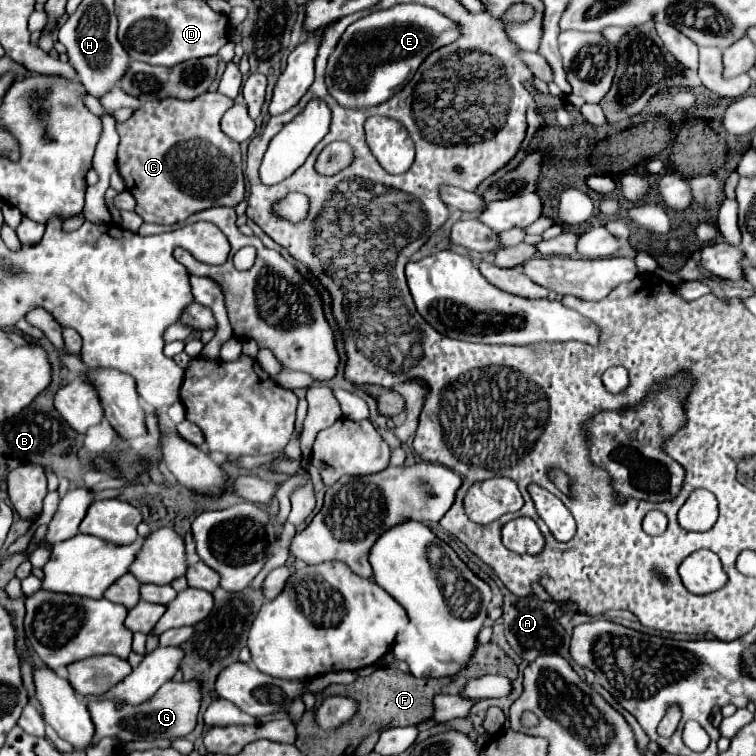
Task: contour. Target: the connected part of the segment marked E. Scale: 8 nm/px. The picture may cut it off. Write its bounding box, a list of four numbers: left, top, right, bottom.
[328,4,460,108]

